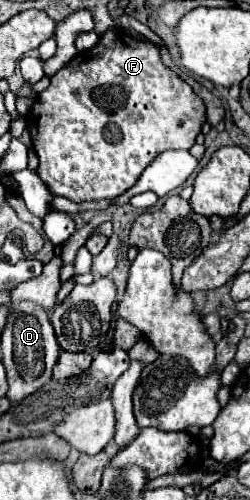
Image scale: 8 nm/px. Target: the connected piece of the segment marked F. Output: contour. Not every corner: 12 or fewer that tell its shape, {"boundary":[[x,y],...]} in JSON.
{"boundary":[[107,30],[27,114],[73,202],[189,150],[205,102],[159,48]]}

